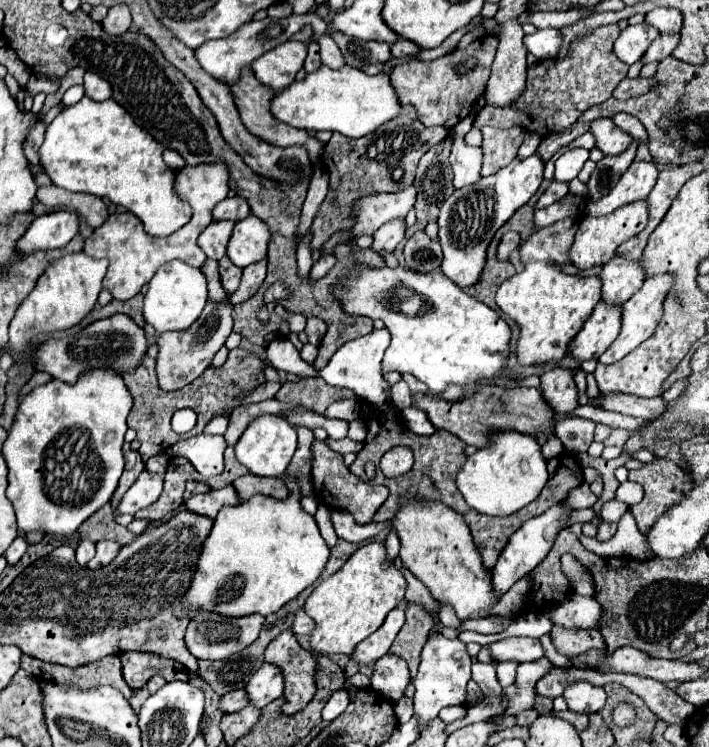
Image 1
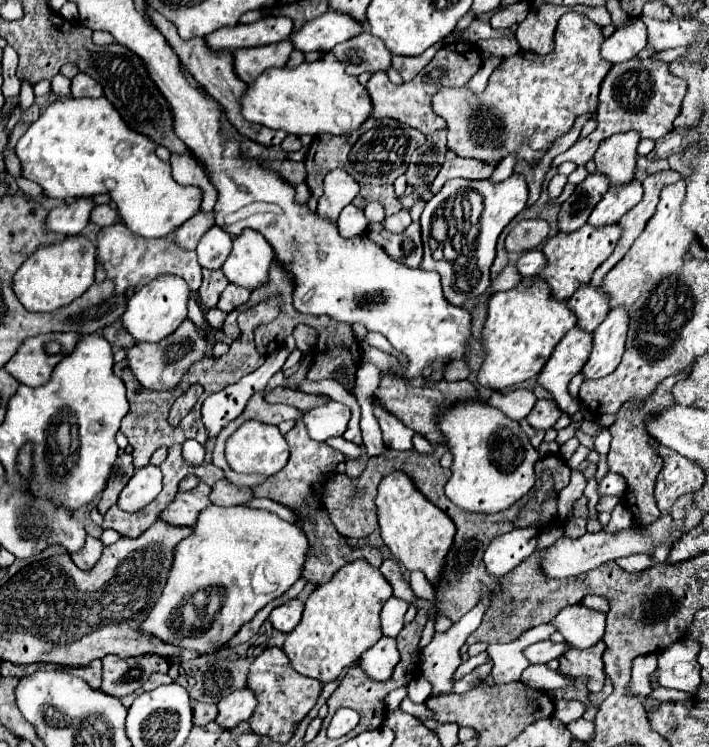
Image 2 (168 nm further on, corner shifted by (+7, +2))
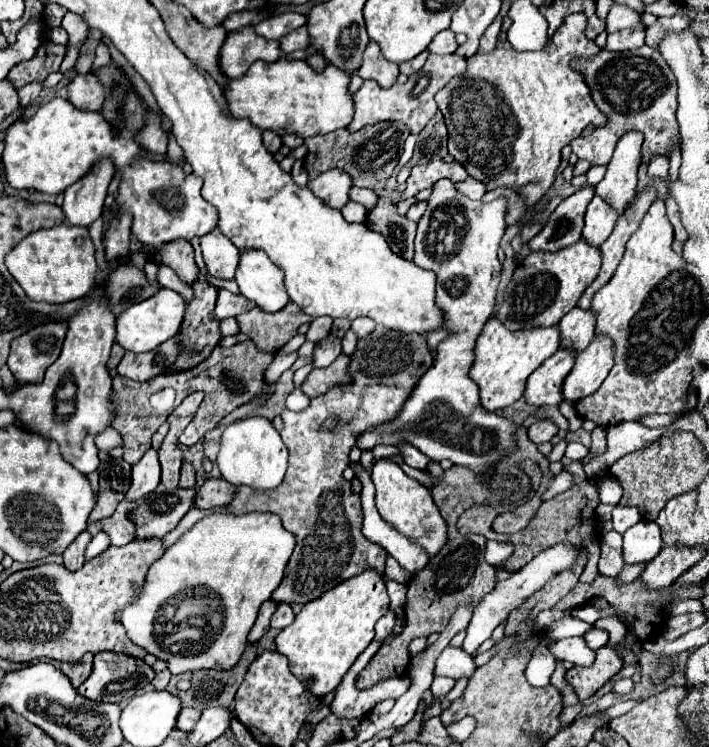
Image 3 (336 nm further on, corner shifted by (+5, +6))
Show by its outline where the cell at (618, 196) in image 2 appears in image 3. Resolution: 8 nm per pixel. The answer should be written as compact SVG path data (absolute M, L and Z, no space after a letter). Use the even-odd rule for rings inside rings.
M593 196L585 212L585 228L581 238L587 244L599 248L607 240L607 236L613 232L617 218L619 218L617 212L603 198Z

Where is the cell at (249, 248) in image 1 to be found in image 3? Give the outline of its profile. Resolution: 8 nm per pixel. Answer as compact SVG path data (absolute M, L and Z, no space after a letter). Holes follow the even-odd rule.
M243 252L235 280L241 294L255 302L263 312L279 312L287 306L289 294L283 282L283 270L269 260L265 252Z

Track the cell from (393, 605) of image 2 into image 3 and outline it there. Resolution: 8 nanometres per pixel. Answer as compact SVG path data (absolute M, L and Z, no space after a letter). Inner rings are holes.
M385 578L385 584L387 584L387 594L389 594L389 600L391 600L391 608L395 610L395 614L403 614L403 600L405 600L405 584L399 584L395 580L387 580Z

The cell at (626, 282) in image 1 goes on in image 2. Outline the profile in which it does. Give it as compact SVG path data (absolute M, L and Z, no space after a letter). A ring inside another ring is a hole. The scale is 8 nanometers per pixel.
M581 284L567 304L579 318L577 326L585 330L595 330L609 312L609 294L603 292L601 286L595 288L591 284Z

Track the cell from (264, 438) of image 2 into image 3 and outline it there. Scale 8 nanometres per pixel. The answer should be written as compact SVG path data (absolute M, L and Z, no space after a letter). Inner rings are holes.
M253 416L237 420L223 430L221 448L215 462L221 470L221 478L229 484L245 484L257 490L271 490L283 482L287 470L287 448L281 440L281 434L273 428L271 420L263 416Z

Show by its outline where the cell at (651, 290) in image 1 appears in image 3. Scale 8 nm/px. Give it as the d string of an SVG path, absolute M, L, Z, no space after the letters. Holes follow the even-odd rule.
M595 336L595 340L577 354L575 366L563 384L563 400L577 404L581 398L595 394L607 378L611 364L611 340L607 340L607 336Z

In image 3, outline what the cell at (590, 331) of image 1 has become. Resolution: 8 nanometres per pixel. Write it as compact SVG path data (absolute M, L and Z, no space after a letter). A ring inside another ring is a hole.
M559 348L527 380L525 400L531 406L549 406L561 402L561 386L575 364L575 354Z

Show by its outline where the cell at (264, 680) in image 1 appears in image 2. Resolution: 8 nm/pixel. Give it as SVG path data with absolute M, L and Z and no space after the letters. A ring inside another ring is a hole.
M243 686L219 702L219 714L215 722L219 722L223 728L229 730L239 722L247 720L253 714L255 706L257 706L257 694L249 686Z

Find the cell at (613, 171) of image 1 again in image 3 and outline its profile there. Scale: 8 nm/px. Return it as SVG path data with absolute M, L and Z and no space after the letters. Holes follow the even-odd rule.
M581 188L573 196L565 198L549 216L545 228L529 240L529 248L533 252L557 252L575 244L581 238L585 208L593 194L593 188Z

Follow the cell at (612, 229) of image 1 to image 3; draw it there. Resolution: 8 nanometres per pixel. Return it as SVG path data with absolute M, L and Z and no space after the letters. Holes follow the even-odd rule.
M585 240L563 248L563 252L531 252L515 270L513 280L505 288L503 304L495 312L495 318L511 332L527 328L547 328L557 324L585 292L585 288L597 278L601 268L601 252L587 246Z

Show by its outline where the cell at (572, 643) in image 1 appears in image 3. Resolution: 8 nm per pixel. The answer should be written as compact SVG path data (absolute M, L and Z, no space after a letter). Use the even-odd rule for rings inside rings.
M603 646L597 650L597 658L593 666L575 666L571 670L567 670L567 680L573 686L575 694L579 696L579 700L587 700L589 696L593 696L605 682L609 682L621 668L625 666L625 662L621 660L619 654L615 654L613 648Z

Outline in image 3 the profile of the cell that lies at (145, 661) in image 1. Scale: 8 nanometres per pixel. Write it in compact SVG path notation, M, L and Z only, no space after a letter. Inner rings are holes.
M101 652L95 654L93 672L91 676L77 688L79 696L95 702L111 702L111 704L125 704L135 694L139 694L151 680L155 672L151 666L147 666L139 658L131 658L127 654L115 654L115 652Z

